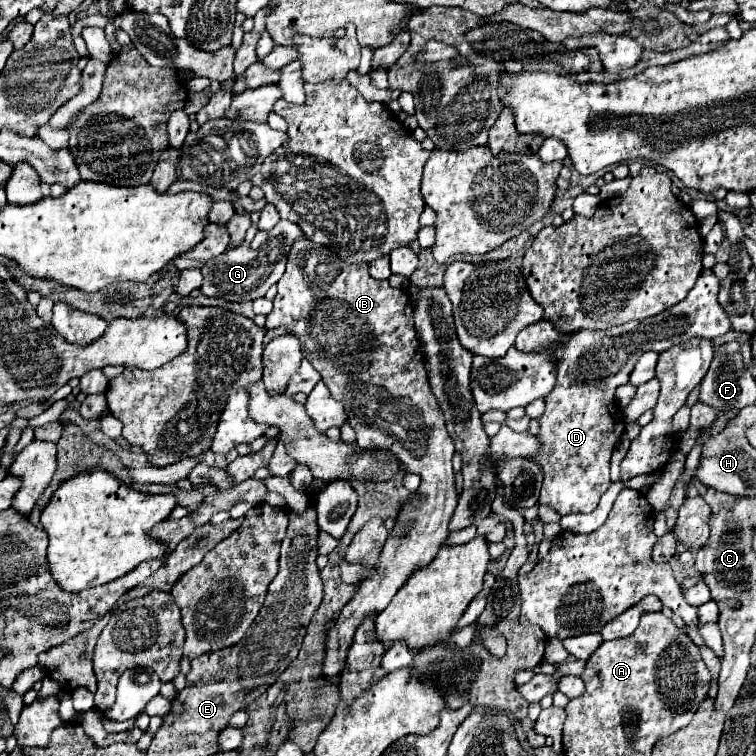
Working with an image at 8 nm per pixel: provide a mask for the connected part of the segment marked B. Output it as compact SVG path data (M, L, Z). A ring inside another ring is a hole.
M301 237L293 243L287 259L287 269L277 283L277 295L273 299L273 311L267 315L267 329L285 327L293 333L299 343L303 357L313 363L313 367L321 373L325 385L333 393L337 401L343 403L349 425L357 433L357 445L369 451L389 451L401 459L401 467L409 473L417 473L423 483L415 491L421 495L417 503L409 503L409 511L399 513L393 531L387 537L387 543L381 551L381 559L377 565L377 573L373 579L367 579L359 585L357 595L341 609L339 619L333 625L335 639L327 643L327 657L323 663L323 675L333 683L339 683L339 673L345 669L347 649L355 635L355 629L361 625L363 615L383 611L399 587L407 581L407 577L433 561L441 545L449 535L449 519L457 507L457 491L451 459L455 453L453 441L447 435L445 419L441 415L439 403L427 383L427 369L421 355L421 343L417 339L417 331L413 327L413 305L405 289L393 289L387 281L377 281L369 275L367 263L345 263L335 257L327 247L315 247L313 241Z

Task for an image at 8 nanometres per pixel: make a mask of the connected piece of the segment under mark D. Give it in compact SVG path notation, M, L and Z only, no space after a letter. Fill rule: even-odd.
M703 269L695 287L687 297L663 311L661 315L629 321L607 331L577 331L577 333L559 333L545 319L525 327L515 341L515 347L521 351L535 351L549 343L563 343L563 349L557 353L557 385L545 397L545 413L541 415L539 437L543 441L541 451L533 457L545 471L539 503L555 509L559 515L569 513L591 513L599 497L611 485L609 481L609 459L617 447L617 439L625 433L625 419L619 407L615 405L615 389L629 383L629 375L647 351L663 353L665 349L683 343L685 339L703 337L713 339L731 329L729 317L719 307L717 301L719 279L711 269Z

